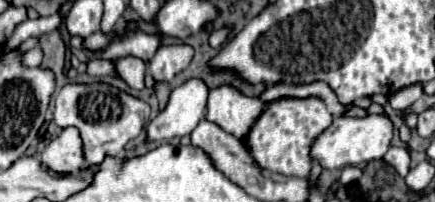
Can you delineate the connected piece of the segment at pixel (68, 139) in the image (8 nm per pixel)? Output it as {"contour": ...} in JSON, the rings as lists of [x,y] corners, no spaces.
{"contour":[[[67,127],[59,133],[57,139],[51,139],[51,143],[43,149],[41,163],[55,173],[77,173],[85,165],[77,129]]]}

